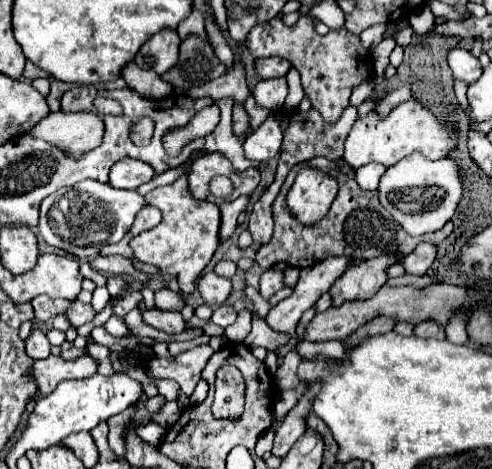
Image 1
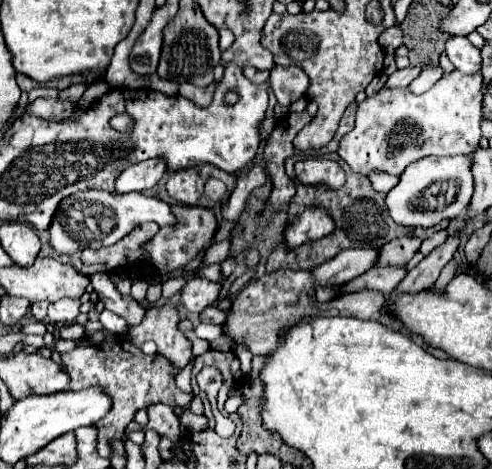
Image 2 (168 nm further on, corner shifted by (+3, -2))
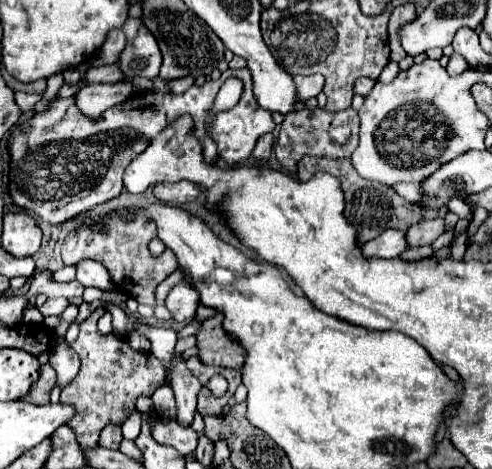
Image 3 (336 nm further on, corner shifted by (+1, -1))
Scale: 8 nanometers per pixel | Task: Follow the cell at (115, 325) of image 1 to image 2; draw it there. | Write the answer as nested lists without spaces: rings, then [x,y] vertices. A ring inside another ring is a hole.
[[[75,324],[61,327],[59,331],[63,339],[76,340],[84,333],[84,327],[83,325]]]

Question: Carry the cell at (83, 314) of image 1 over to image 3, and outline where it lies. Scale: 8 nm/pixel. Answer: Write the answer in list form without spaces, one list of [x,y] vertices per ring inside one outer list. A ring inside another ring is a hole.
[[[53,298],[53,300],[47,300],[39,310],[43,316],[59,316],[67,306],[69,306],[67,298]]]

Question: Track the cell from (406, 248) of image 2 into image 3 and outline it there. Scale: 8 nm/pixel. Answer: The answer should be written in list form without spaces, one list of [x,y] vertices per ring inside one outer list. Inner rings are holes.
[[[435,218],[435,220],[421,220],[419,224],[411,226],[405,232],[407,238],[407,248],[419,248],[419,246],[429,246],[435,238],[439,238],[445,232],[443,228],[443,220]]]

